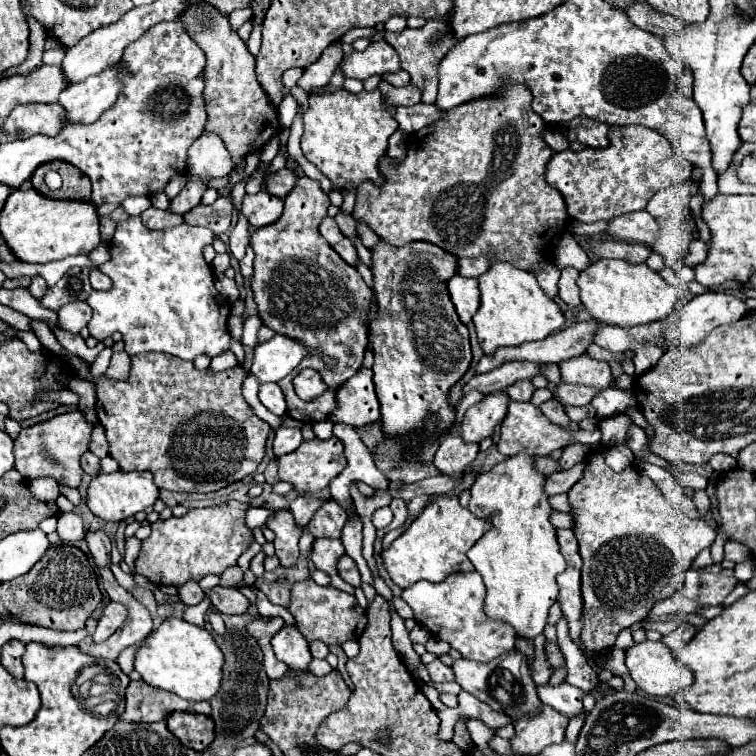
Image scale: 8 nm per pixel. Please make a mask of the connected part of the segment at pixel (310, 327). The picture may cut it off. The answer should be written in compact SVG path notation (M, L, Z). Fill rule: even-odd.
M301 176L297 180L297 186L283 198L285 202L285 210L281 214L281 218L277 222L273 222L271 226L261 226L255 228L251 234L251 248L255 252L255 274L253 274L253 296L255 296L255 304L257 310L261 314L261 320L265 326L269 326L275 334L293 338L303 342L305 346L313 348L315 352L319 352L321 356L333 356L337 358L337 366L333 372L329 372L325 368L325 362L321 356L305 356L301 360L301 364L279 382L279 386L283 388L283 392L287 394L287 416L305 422L305 424L313 424L313 422L321 422L327 420L333 410L337 408L337 388L343 386L351 376L355 376L363 364L363 354L367 350L367 338L369 338L369 328L367 328L367 316L369 316L369 308L371 308L371 300L373 300L373 290L365 284L365 280L361 278L361 274L349 266L335 250L333 246L319 234L319 224L327 214L327 206L329 206L329 196L321 190L317 180L311 180L307 176ZM303 368L313 368L321 374L323 382L327 384L327 392L323 392L319 398L315 398L313 402L303 402L299 400L299 396L293 390L293 378L303 370Z

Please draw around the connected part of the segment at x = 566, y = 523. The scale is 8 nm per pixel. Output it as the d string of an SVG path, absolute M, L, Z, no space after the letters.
M553 510L551 512L551 524L555 528L571 528L573 526L573 518L569 514L563 514L559 510Z

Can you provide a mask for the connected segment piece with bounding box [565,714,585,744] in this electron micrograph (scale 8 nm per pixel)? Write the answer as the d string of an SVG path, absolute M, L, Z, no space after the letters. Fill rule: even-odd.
M581 714L581 716L577 716L577 718L571 718L571 720L569 720L567 736L565 736L565 740L567 740L567 742L571 742L571 744L575 744L575 742L577 742L577 736L579 736L579 732L581 732L583 720L585 720L585 714Z

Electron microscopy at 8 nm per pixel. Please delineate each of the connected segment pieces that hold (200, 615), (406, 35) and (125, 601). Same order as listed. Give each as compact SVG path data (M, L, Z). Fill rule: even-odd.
M205 596L197 606L189 606L187 608L187 612L183 614L183 618L189 624L195 624L199 628L205 628L205 612L209 610L209 606L211 606L211 600L209 600L208 596Z
M447 18L429 20L421 28L405 28L403 32L387 32L387 30L383 30L383 34L385 34L385 40L391 46L395 46L395 50L399 52L401 66L403 66L403 70L409 72L411 82L423 90L421 102L433 104L435 96L437 96L437 86L439 86L439 74L437 74L439 62L443 60L443 56L447 56L447 50L451 50L459 42L459 38L453 34L453 28L451 28L449 20Z
M99 568L101 580L103 580L103 588L107 590L111 600L119 600L123 606L127 606L129 616L127 622L105 642L101 644L93 644L89 638L85 642L79 644L79 648L83 652L89 652L91 656L101 656L101 658L109 658L109 660L117 660L119 652L125 650L127 646L133 646L135 642L147 638L153 630L153 620L149 610L133 596L129 594L125 588L121 588L113 576L111 570L103 570Z

